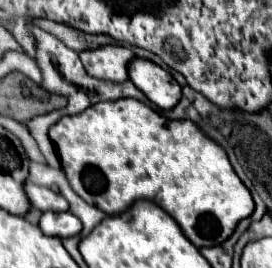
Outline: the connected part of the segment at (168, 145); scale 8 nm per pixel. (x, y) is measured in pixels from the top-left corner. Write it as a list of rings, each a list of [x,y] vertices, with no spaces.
[[[121,98],[117,102],[101,102],[75,116],[63,116],[51,126],[49,138],[55,144],[63,172],[71,188],[89,204],[101,208],[105,214],[125,212],[135,200],[151,200],[159,204],[175,222],[183,234],[197,246],[215,246],[225,242],[239,220],[247,218],[255,210],[255,202],[247,186],[235,174],[225,150],[209,140],[193,122],[171,122],[151,110],[147,104]]]

